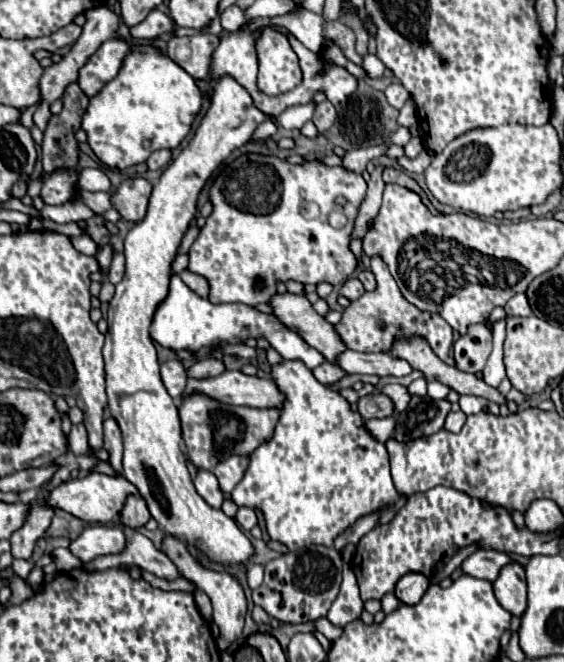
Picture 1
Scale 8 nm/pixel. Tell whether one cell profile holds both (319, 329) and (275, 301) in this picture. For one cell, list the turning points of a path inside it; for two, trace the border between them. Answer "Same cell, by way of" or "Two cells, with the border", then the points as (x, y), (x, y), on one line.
Same cell, by way of (296, 314)

